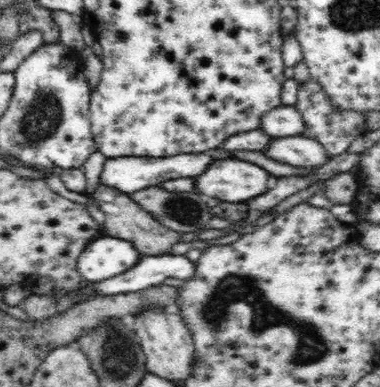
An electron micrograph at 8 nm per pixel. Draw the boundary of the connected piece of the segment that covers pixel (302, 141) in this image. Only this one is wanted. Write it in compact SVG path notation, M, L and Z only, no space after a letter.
M273 137L269 148L262 152L275 161L295 167L323 167L330 156L317 140L299 137Z

